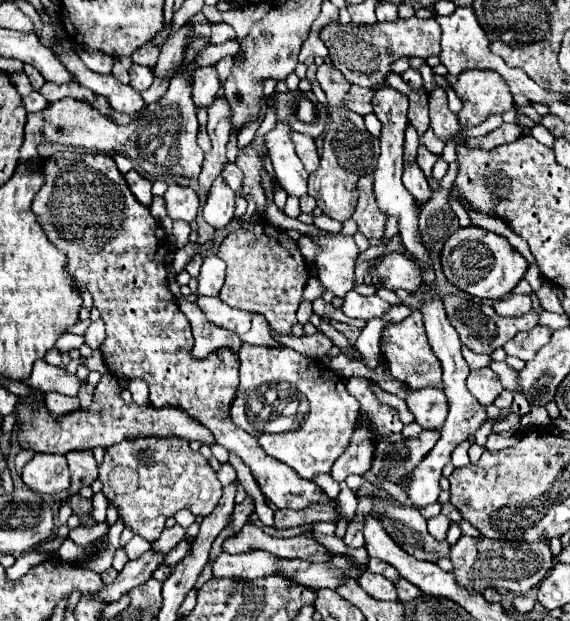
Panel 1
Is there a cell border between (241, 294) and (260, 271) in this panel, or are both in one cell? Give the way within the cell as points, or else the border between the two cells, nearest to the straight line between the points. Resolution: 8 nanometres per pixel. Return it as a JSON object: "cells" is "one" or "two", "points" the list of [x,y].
{"cells":"one","points":[[245,277]]}

